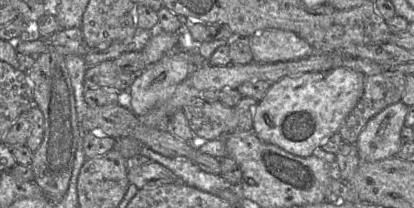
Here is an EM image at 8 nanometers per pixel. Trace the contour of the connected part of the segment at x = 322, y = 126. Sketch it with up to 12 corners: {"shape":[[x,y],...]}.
{"shape":[[346,67],[285,76],[252,130],[301,157],[338,133],[363,94]]}

